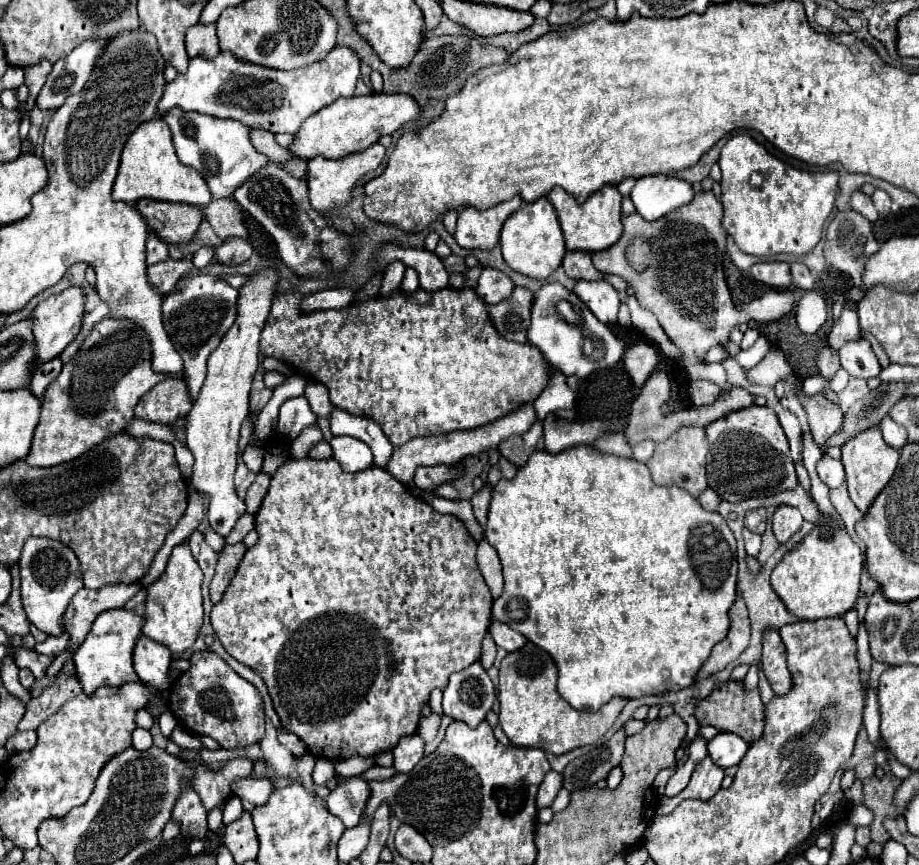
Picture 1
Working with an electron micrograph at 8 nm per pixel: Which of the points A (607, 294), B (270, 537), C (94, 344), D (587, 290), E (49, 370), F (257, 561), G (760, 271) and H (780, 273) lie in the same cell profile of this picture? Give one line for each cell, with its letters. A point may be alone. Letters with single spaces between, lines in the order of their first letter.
A D
B F
C
E
G H

